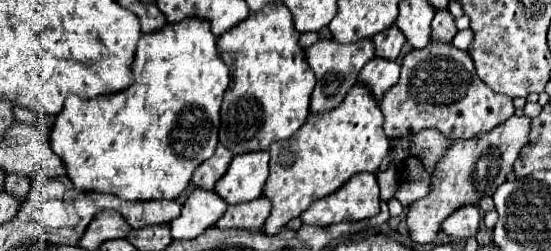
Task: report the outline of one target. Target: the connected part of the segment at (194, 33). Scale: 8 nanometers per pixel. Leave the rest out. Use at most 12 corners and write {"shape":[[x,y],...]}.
{"shape":[[209,23],[141,35],[129,89],[65,99],[75,189],[177,199],[231,75]]}

